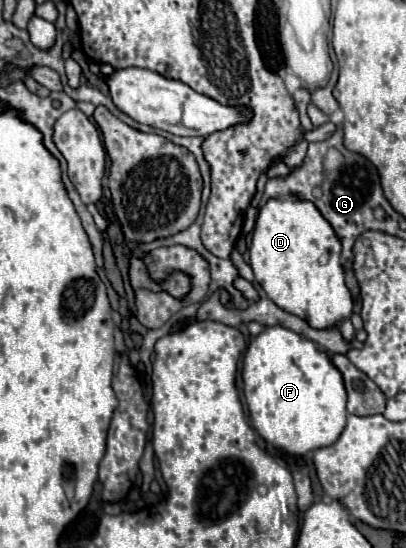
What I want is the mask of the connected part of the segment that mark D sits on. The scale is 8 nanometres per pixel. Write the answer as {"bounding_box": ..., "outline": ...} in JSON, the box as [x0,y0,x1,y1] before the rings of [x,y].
{"bounding_box":[249,197,353,329],"outline":[[[295,197],[267,201],[265,207],[259,211],[249,253],[255,281],[259,283],[263,293],[287,313],[301,317],[313,329],[331,329],[351,317],[353,301],[349,289],[345,287],[345,271],[341,265],[341,241],[313,203],[297,201]]]}

